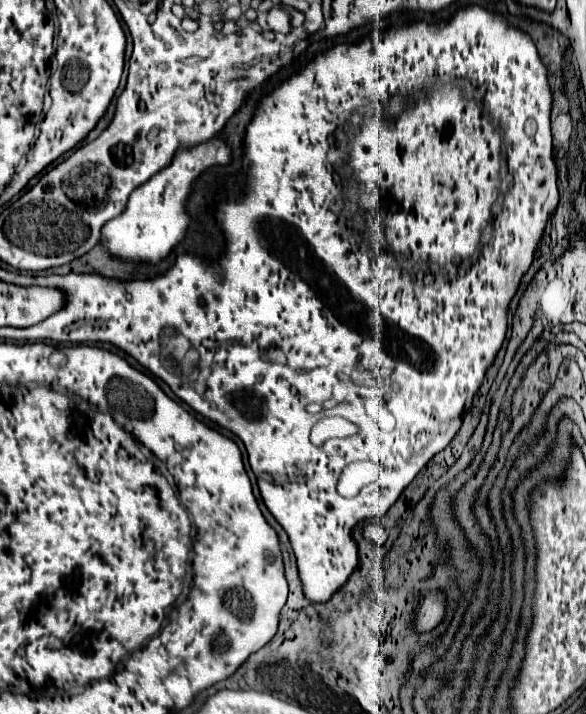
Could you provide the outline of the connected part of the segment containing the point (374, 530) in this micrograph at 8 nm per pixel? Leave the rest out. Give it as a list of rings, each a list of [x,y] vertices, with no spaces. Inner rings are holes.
[[[370,522],[366,528],[364,528],[364,534],[368,540],[372,540],[374,544],[378,546],[384,546],[386,544],[386,530],[382,524],[376,524],[376,522]]]

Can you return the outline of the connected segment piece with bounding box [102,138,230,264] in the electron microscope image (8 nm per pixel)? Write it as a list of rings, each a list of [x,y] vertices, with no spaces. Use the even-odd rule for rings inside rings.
[[[212,138],[196,148],[178,152],[170,166],[160,170],[156,176],[152,176],[146,184],[138,186],[130,194],[128,206],[120,216],[110,220],[102,228],[102,238],[106,240],[108,252],[112,256],[120,256],[126,260],[152,262],[152,264],[166,258],[168,252],[186,236],[186,230],[190,226],[190,218],[184,212],[184,202],[190,194],[194,178],[214,164],[228,164],[228,162],[230,162],[230,150],[218,138]]]

